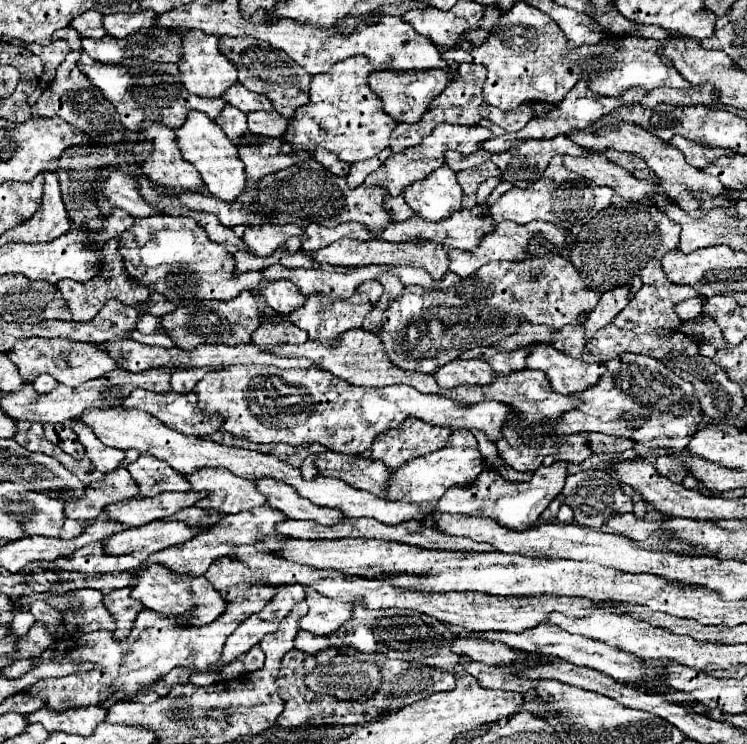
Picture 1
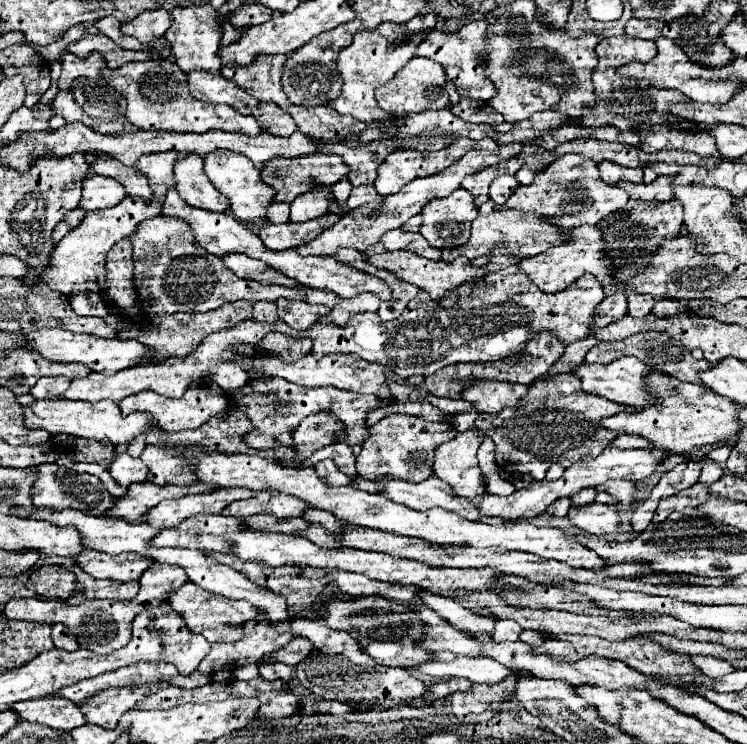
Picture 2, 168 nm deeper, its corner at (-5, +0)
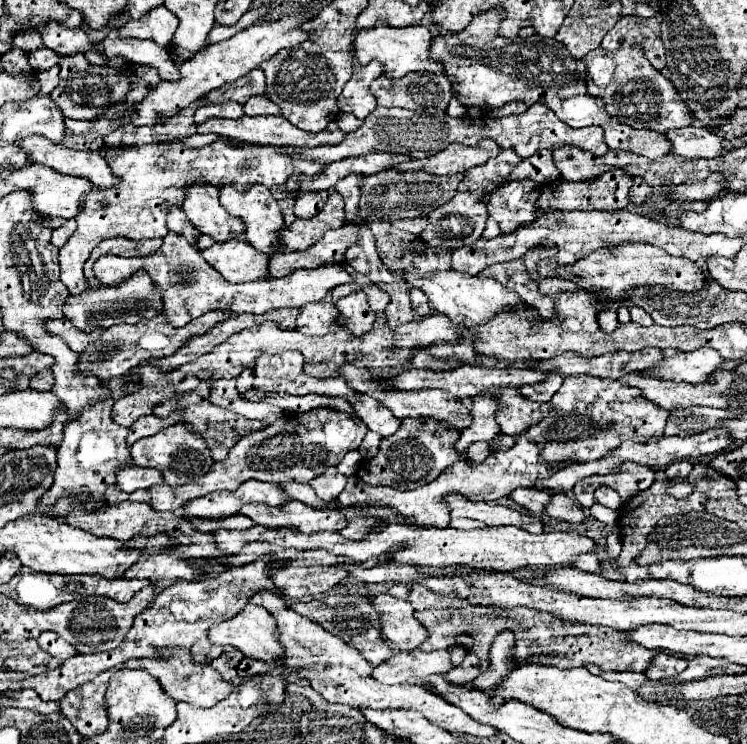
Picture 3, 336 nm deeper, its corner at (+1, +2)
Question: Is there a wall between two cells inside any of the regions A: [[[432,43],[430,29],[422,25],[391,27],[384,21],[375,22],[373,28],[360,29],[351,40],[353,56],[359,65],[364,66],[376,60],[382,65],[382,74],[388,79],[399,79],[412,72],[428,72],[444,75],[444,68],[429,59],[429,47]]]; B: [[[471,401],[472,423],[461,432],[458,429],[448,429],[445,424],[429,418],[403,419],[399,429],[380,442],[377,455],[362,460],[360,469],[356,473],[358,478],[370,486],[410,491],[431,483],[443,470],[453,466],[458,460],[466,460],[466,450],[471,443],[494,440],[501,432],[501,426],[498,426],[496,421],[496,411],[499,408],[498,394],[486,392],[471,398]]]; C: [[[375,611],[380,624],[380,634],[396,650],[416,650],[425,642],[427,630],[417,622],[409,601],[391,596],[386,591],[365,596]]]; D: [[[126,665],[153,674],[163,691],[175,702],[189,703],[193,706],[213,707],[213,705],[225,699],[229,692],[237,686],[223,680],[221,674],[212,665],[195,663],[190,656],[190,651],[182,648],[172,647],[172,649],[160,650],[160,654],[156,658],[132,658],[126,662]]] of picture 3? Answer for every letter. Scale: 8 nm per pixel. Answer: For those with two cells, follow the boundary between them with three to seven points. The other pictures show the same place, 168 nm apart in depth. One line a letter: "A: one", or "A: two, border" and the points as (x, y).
A: one
B: two, border (461, 432), (453, 445), (457, 450), (458, 459)
C: one
D: one

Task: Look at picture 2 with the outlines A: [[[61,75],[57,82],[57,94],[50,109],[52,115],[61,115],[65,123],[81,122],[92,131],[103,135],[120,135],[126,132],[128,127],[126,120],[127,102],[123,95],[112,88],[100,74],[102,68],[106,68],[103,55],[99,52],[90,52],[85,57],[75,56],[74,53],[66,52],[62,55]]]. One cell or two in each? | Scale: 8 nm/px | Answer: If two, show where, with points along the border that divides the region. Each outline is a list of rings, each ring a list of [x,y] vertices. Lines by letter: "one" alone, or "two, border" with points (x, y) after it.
A: one

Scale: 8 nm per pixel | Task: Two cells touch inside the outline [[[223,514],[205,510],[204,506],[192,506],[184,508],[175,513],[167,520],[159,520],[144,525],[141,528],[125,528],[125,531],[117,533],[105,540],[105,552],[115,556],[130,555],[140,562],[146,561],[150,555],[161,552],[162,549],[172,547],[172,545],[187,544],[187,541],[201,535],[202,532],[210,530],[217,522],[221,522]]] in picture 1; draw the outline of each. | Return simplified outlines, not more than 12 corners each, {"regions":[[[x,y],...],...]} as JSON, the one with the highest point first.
{"regions":[[[192,506],[169,520],[195,525],[221,522],[223,514]],[[159,520],[125,528],[105,540],[105,552],[140,562],[214,525]]]}

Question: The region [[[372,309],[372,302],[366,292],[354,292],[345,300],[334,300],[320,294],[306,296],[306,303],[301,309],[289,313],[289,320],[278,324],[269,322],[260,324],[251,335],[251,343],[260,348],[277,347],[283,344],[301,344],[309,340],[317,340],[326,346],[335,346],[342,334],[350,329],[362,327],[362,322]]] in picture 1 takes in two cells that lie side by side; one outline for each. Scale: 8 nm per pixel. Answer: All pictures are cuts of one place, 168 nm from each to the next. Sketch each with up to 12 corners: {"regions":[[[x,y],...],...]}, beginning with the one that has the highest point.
{"regions":[[[366,292],[345,300],[306,296],[289,322],[309,340],[335,346],[362,327],[372,309]],[[290,323],[260,324],[251,343],[260,348],[301,344],[308,333]]]}

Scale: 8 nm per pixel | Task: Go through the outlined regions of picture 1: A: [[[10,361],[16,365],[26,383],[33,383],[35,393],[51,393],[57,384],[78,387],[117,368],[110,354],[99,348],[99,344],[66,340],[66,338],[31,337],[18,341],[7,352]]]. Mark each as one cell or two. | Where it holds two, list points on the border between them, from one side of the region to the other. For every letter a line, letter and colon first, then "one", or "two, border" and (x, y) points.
A: two, border (32, 382), (39, 375), (47, 373), (57, 383)

